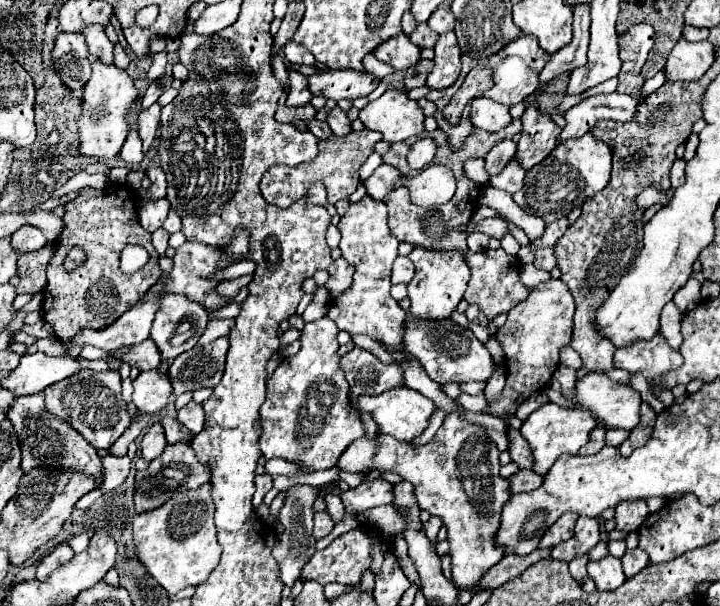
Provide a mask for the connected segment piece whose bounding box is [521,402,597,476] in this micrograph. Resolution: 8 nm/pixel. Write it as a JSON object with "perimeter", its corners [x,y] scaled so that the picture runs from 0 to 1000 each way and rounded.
{"perimeter":[[[768,663],[746,673],[726,700],[724,706],[724,716],[732,723],[735,736],[738,736],[738,746],[740,746],[740,756],[743,756],[743,769],[740,776],[746,782],[757,782],[763,779],[763,772],[771,766],[771,759],[779,752],[779,749],[801,749],[807,736],[815,733],[818,726],[818,713],[829,703],[829,693],[826,686],[813,677],[813,673],[779,673]]]}

